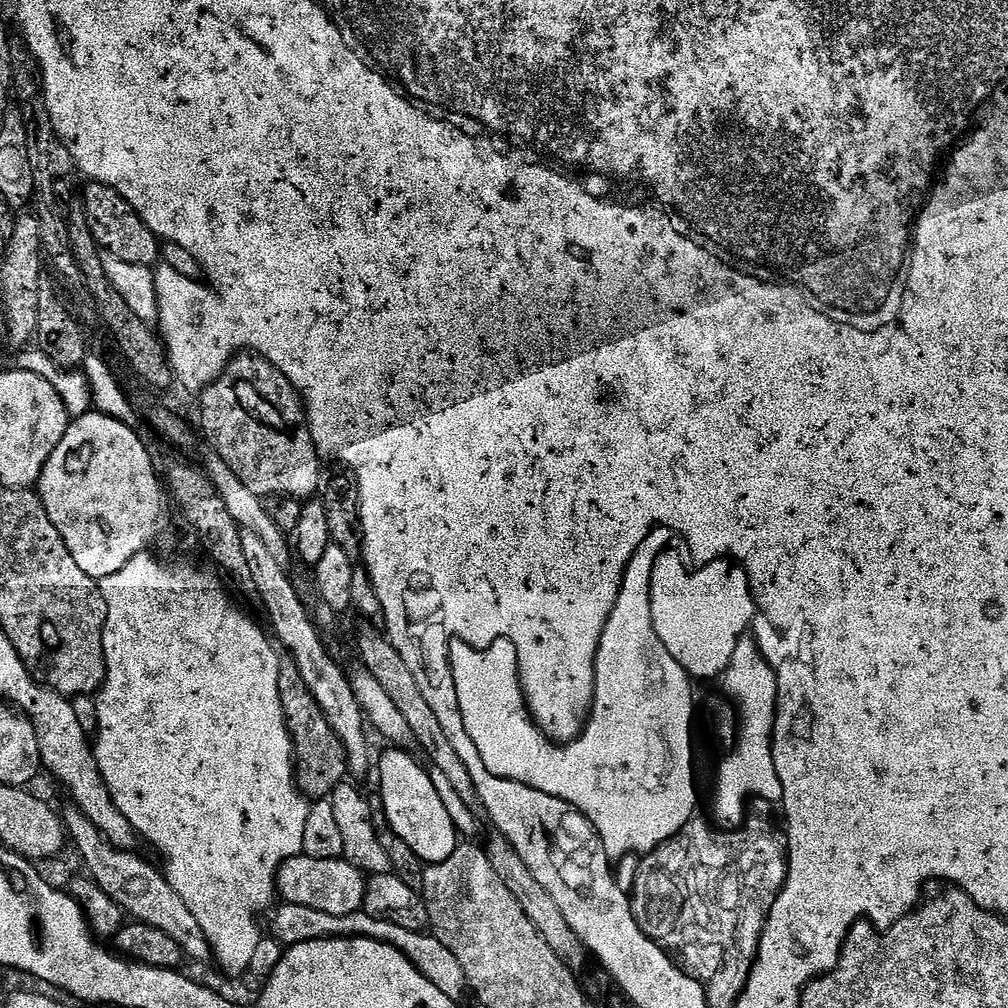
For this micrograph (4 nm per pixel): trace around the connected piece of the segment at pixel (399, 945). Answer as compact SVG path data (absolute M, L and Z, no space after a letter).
M283 902L275 905L271 916L272 936L278 943L284 944L283 946L337 938L377 940L383 944L389 944L391 948L397 948L422 974L422 978L434 982L434 986L438 986L438 990L442 990L442 994L446 994L446 998L450 998L456 1005L463 1005L464 995L466 997L469 995L466 970L462 970L458 958L454 958L454 954L450 954L450 950L446 950L446 946L442 946L442 942L438 942L438 938L433 936L431 931L405 930L403 926L394 926L394 922L379 920L362 910L354 914L339 916L338 914L322 914L322 910L310 910L310 906Z

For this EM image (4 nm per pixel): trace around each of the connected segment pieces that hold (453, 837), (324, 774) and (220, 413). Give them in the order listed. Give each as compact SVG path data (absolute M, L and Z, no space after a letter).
M389 747L387 751L380 756L380 800L384 803L382 814L388 819L388 825L398 838L408 841L410 850L421 854L454 854L458 833L446 806L442 806L442 798L438 798L438 790L434 790L428 768L420 765L411 752L396 747Z
M290 658L280 661L278 698L282 702L288 734L292 738L296 787L309 801L329 799L333 790L339 784L345 783L349 775L348 755L342 742L338 742L338 734L330 730L330 722L326 722L326 714L322 714L318 702L314 702L314 694L310 694L310 686L302 682L302 674Z
M244 354L233 359L225 368L224 373L209 388L205 388L203 392L199 393L198 400L200 400L200 428L204 431L205 438L208 439L207 443L226 460L227 466L234 470L234 474L242 480L243 486L246 486L247 489L252 490L261 498L290 496L301 502L315 497L321 491L320 464L322 465L322 457L316 451L316 444L310 434L308 414L304 411L304 402L301 400L299 392L296 391L296 387L286 378L286 374L282 374L282 370L275 368L269 360L263 360L262 357L255 354Z

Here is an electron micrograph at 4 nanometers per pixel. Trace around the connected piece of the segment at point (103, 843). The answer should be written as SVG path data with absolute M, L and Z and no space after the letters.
M75 806L63 809L62 819L65 831L71 841L73 838L74 848L80 855L89 877L133 921L158 926L158 930L170 934L170 938L174 938L174 942L178 942L178 946L184 949L189 957L213 955L212 945L209 944L206 934L202 934L202 926L198 926L194 914L190 914L190 906L186 906L186 902L178 898L178 890L170 886L170 882L157 865L155 868L150 861L135 856L135 851L114 847Z

